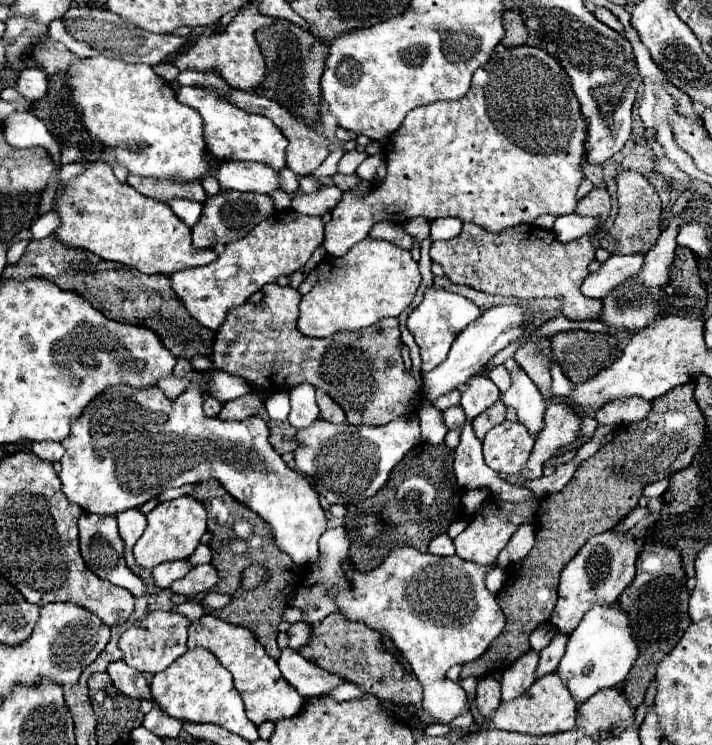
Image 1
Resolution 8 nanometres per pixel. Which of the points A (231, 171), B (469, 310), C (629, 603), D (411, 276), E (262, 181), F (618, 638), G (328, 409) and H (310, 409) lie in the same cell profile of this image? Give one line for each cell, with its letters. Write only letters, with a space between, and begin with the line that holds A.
A E
B
C
D
F
G
H

